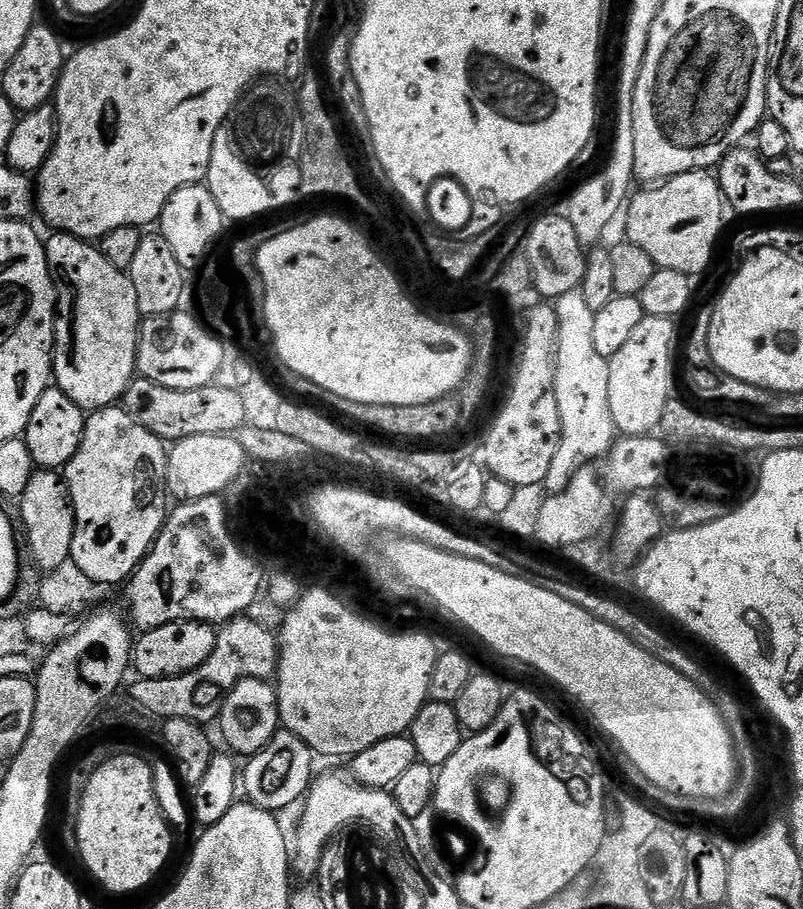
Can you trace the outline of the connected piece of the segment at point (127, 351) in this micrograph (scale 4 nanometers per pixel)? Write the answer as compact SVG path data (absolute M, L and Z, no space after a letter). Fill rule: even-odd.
M56 232L52 237L47 237L44 245L44 253L48 259L48 269L52 271L52 279L56 286L56 347L52 354L52 375L55 387L60 388L66 398L74 401L79 408L85 410L95 410L97 408L110 408L117 402L123 401L124 392L137 379L136 351L138 350L138 338L140 337L140 325L142 317L138 310L138 294L134 294L132 279L127 272L118 270L118 266L110 266L106 258L100 253L99 247L95 243L79 240L76 236L70 236L67 232Z

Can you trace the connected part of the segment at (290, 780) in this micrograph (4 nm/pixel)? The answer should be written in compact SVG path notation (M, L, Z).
M277 731L268 745L251 757L242 768L242 792L251 803L275 814L284 806L299 805L300 799L309 795L314 783L312 776L314 753L306 742L302 742L293 732Z

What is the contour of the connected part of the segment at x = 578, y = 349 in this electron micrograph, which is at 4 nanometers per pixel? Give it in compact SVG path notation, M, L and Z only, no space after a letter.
M580 290L562 294L554 300L554 307L560 327L556 347L556 393L562 418L562 434L558 454L554 454L554 462L550 462L550 474L546 474L543 482L543 487L548 488L549 493L563 491L581 466L607 456L618 439L616 424L608 405L609 357L598 354L594 347L596 313L586 306Z

